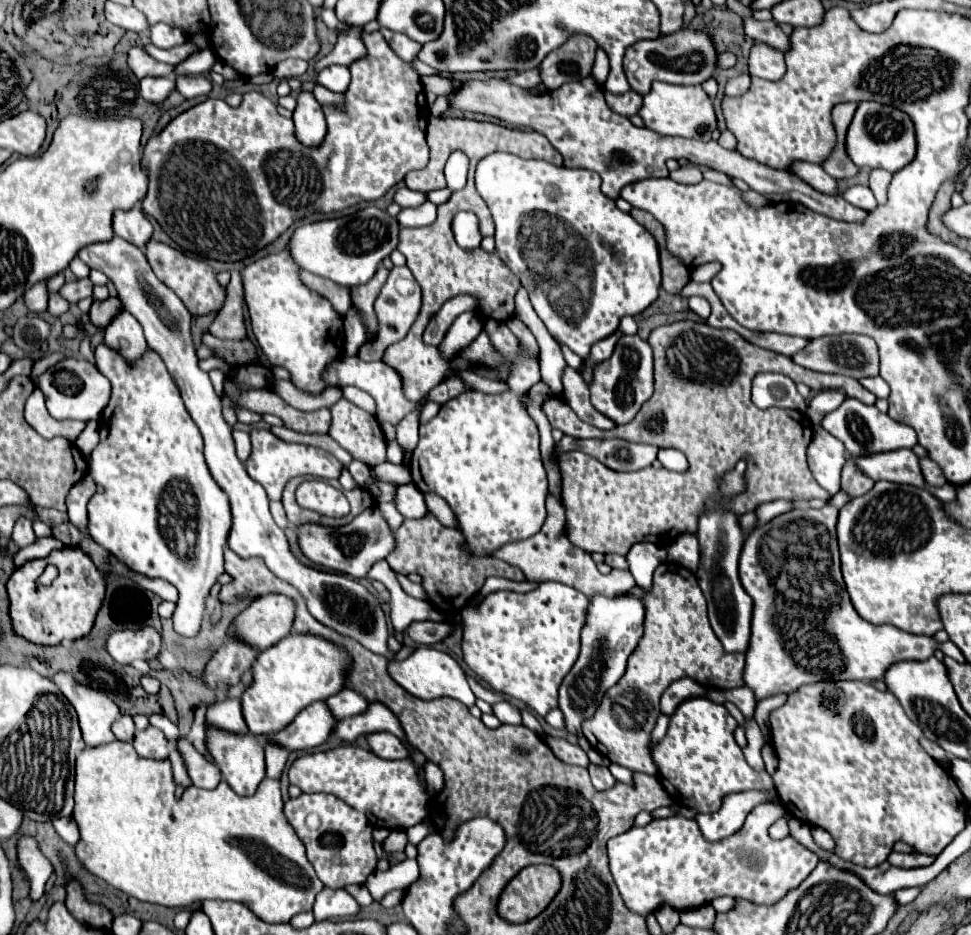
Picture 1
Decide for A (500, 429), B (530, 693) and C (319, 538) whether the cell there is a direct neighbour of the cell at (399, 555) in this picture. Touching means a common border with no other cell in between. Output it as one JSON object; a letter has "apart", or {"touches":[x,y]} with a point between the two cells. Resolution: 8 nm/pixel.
{"A":{"touches":[464,546]},"B":{"touches":[462,608]},"C":{"touches":[393,547]}}

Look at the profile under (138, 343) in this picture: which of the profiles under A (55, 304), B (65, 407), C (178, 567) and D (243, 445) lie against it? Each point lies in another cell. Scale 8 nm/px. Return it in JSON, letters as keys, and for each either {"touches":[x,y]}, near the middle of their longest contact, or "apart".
{"A":"apart","B":"apart","C":{"touches":[123,356]},"D":"apart"}

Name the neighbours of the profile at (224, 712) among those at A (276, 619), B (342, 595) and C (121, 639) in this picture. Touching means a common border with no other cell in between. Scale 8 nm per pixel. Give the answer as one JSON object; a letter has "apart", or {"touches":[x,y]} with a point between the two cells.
{"A":"apart","B":"apart","C":"apart"}

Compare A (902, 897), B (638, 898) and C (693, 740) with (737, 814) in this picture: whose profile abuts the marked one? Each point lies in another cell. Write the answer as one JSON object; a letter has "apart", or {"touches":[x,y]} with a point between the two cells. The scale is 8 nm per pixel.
{"A":"apart","B":{"touches":[729,835]},"C":{"touches":[735,792]}}

